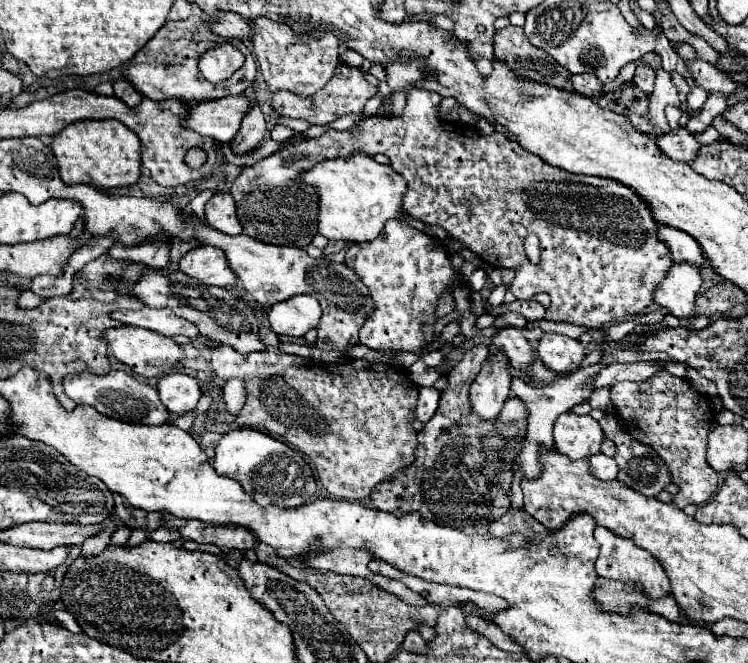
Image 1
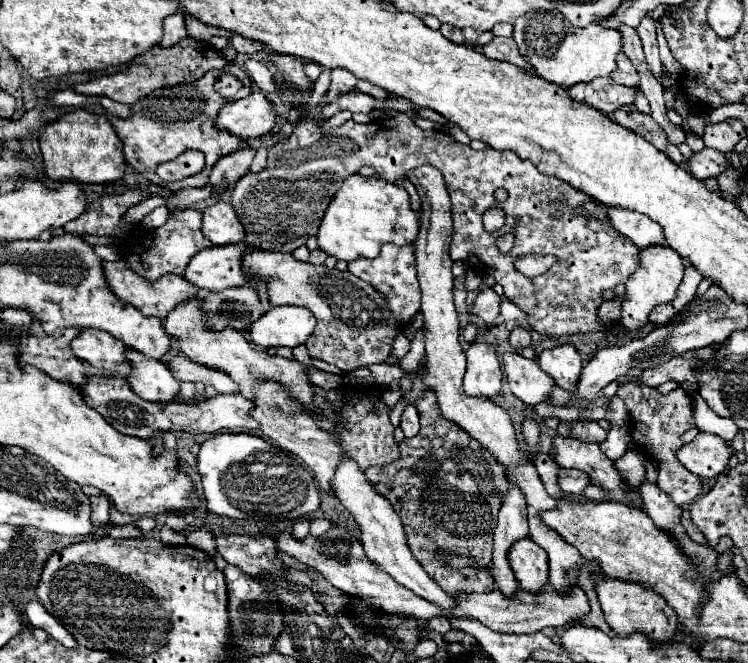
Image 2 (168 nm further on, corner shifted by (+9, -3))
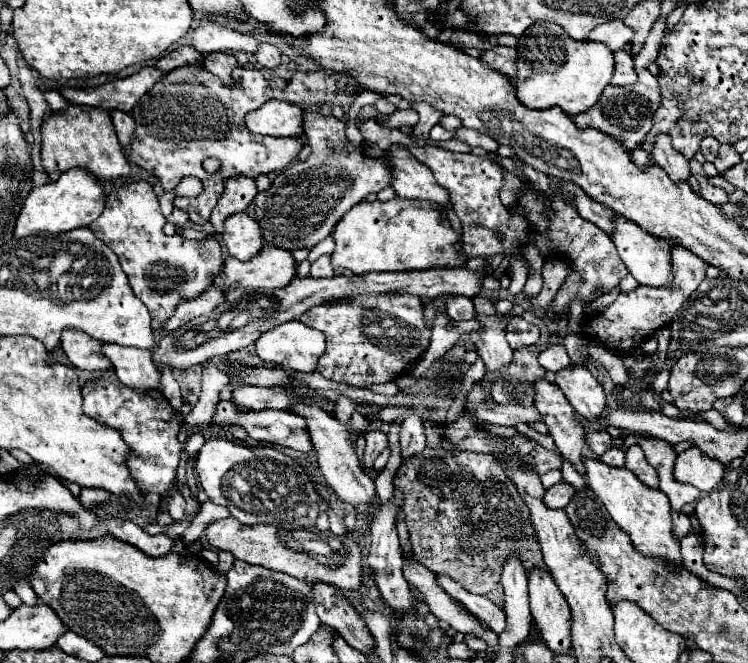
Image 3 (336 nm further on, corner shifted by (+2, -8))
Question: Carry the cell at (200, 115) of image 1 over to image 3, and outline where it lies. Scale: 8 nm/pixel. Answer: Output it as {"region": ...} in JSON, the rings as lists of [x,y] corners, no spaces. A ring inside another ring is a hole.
{"region":[[[267,101],[261,109],[247,113],[245,125],[251,133],[273,135],[273,137],[295,137],[303,133],[301,125],[303,109],[299,105],[289,105],[285,101]]]}

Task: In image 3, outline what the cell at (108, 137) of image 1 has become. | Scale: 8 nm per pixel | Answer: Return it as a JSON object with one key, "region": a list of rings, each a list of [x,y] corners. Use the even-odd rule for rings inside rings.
{"region":[[[71,105],[65,113],[49,115],[41,127],[41,133],[43,133],[41,159],[51,181],[57,181],[61,173],[73,167],[87,169],[97,179],[119,179],[127,177],[131,171],[123,147],[117,141],[111,117],[103,109]]]}

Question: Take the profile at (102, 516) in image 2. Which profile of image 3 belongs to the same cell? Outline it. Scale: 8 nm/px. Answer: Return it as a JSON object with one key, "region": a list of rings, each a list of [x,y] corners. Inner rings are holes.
{"region":[[[81,489],[81,495],[79,495],[79,501],[85,505],[85,507],[97,507],[97,505],[103,505],[107,503],[109,499],[109,493],[103,491],[103,489]]]}

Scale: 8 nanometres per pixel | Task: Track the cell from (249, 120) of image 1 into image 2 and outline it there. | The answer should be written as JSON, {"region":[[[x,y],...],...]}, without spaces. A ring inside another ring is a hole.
{"region":[[[240,148],[240,152],[232,152],[232,156],[224,156],[224,160],[216,162],[216,168],[212,168],[210,174],[214,198],[220,196],[220,190],[224,186],[234,186],[250,170],[254,154],[256,154],[254,148]]]}

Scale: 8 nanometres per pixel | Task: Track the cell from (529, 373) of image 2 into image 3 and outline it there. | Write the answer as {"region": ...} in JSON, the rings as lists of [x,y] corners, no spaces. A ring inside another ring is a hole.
{"region":[[[547,379],[535,381],[535,401],[533,405],[543,415],[543,421],[555,439],[557,449],[565,459],[569,459],[575,469],[583,475],[583,457],[597,457],[589,451],[585,443],[585,427],[575,421],[575,411],[571,409],[563,391],[549,383]]]}

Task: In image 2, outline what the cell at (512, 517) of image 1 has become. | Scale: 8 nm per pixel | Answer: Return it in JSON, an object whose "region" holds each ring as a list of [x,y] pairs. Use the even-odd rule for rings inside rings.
{"region":[[[524,538],[512,546],[508,558],[520,588],[530,594],[540,594],[548,584],[546,552],[530,538]]]}

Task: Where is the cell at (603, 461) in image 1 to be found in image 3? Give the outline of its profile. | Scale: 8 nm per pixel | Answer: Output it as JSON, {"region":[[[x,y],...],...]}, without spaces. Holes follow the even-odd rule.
{"region":[[[559,481],[559,483],[555,483],[553,487],[547,489],[547,493],[545,493],[545,505],[551,507],[551,509],[563,509],[563,507],[569,505],[571,495],[575,495],[575,493],[577,491],[575,491],[575,487],[571,483]]]}

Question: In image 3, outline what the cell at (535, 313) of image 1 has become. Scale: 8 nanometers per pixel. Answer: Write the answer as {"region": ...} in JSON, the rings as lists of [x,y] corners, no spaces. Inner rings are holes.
{"region":[[[549,335],[539,339],[535,349],[517,349],[511,365],[491,385],[491,399],[499,405],[531,405],[533,381],[545,377],[543,367],[537,363],[537,355],[549,347]]]}

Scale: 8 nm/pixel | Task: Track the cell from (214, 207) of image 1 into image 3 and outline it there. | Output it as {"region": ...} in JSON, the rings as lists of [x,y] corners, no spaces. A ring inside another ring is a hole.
{"region":[[[233,213],[231,217],[227,217],[221,237],[227,245],[229,255],[239,261],[249,261],[263,247],[261,229],[247,213]]]}

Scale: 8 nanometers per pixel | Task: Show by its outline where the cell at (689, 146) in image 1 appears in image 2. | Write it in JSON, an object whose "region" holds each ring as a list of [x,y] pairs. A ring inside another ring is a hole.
{"region":[[[704,148],[702,152],[694,154],[692,160],[690,160],[692,176],[698,178],[698,180],[716,178],[728,168],[732,168],[730,160],[726,160],[726,156],[722,152],[712,152],[710,148]]]}

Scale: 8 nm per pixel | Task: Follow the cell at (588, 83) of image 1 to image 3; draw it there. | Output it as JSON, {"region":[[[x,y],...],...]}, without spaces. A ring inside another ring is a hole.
{"region":[[[655,25],[643,45],[643,49],[635,55],[634,65],[637,73],[639,73],[639,81],[637,85],[631,87],[615,87],[615,85],[607,85],[605,91],[601,93],[599,101],[573,117],[575,125],[585,129],[585,127],[595,127],[603,133],[613,135],[617,141],[621,141],[625,145],[625,149],[635,149],[635,145],[639,145],[639,141],[643,141],[643,137],[651,131],[653,125],[653,117],[655,117],[655,109],[659,109],[659,101],[661,101],[661,91],[659,91],[659,81],[647,71],[647,65],[652,63],[657,58],[657,53],[661,49],[661,37],[663,37],[665,27]]]}

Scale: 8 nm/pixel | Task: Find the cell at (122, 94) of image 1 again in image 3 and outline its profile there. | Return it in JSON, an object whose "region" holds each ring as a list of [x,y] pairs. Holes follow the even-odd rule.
{"region":[[[111,111],[111,119],[113,119],[113,125],[115,125],[115,131],[117,131],[117,137],[119,137],[119,143],[123,147],[127,147],[131,143],[131,137],[133,137],[133,131],[135,131],[135,121],[129,113],[123,113],[123,111]]]}

